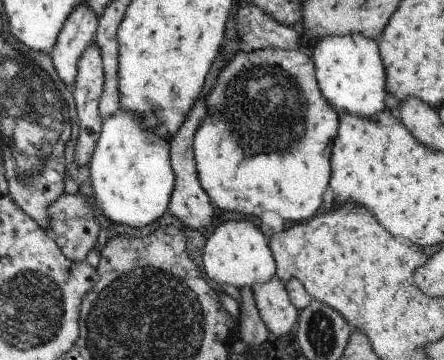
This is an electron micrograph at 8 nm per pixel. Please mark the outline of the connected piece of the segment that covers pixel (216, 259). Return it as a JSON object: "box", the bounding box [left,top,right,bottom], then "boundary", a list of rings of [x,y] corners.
{"box":[202,220,276,289],"boundary":[[[226,220],[212,230],[203,248],[202,270],[214,282],[230,284],[238,289],[262,284],[276,272],[268,243],[260,229],[248,220]]]}

